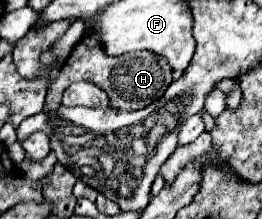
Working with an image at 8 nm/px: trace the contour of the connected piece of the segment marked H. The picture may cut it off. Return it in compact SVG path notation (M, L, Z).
M83 37L75 45L75 49L67 57L67 61L63 63L53 85L49 85L43 111L59 109L63 91L71 83L77 83L77 81L89 81L89 83L101 87L107 93L111 107L125 109L125 111L137 111L137 109L143 109L143 107L151 105L153 101L157 101L165 93L165 89L173 83L173 77L171 77L171 67L167 65L167 61L163 61L163 57L159 57L155 53L139 51L139 53L127 53L123 57L103 57L103 49L99 49L99 45L95 45L95 41L91 41L91 37Z

